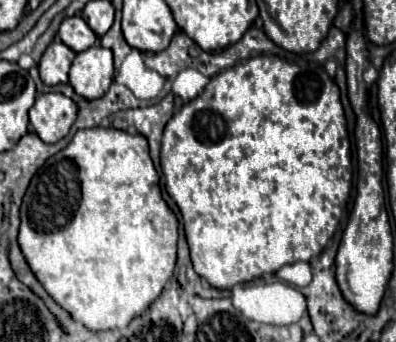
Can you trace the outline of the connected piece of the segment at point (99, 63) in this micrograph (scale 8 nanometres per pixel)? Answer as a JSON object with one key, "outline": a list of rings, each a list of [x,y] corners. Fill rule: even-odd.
{"outline":[[[93,46],[75,56],[69,72],[69,84],[73,90],[87,98],[101,98],[113,82],[113,52],[103,46]]]}

